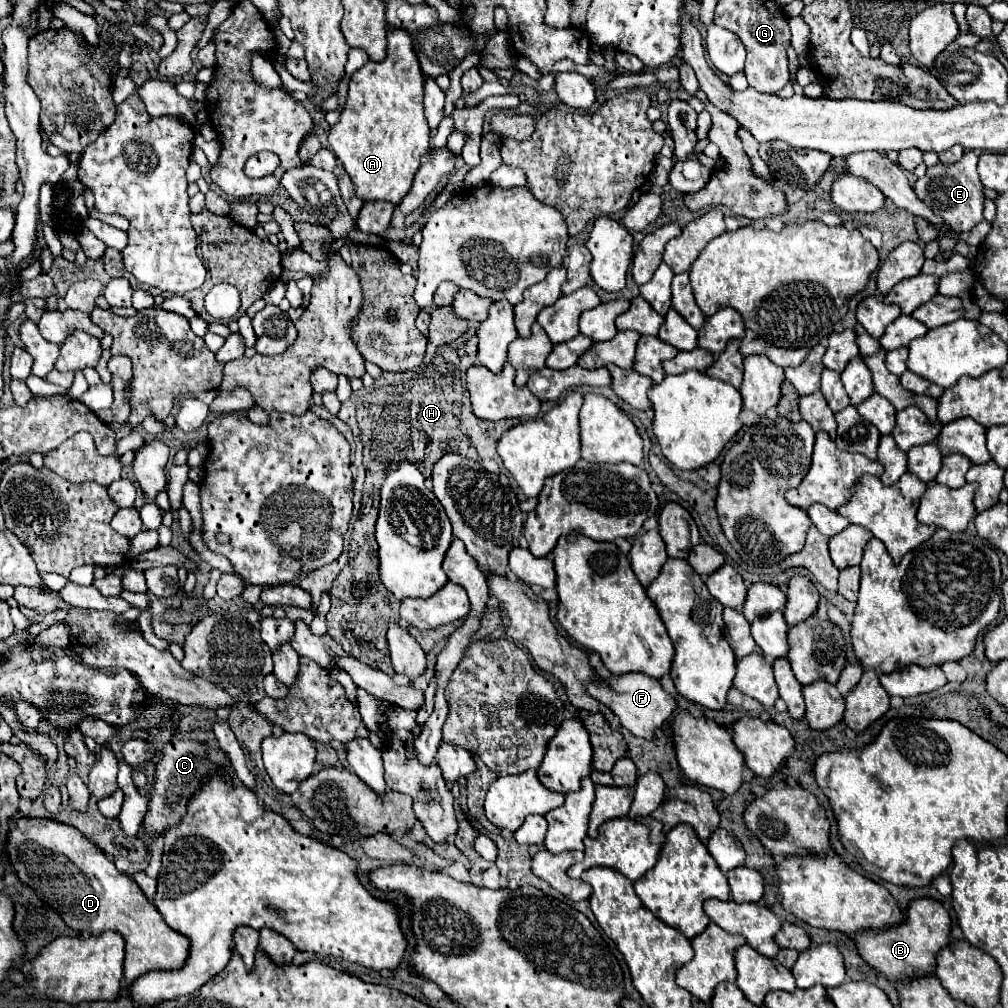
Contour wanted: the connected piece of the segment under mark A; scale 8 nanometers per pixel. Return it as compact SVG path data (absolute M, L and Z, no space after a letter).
M388 28L388 52L382 62L366 62L350 78L344 112L330 128L328 142L362 200L400 204L412 186L422 156L430 148L430 128L422 110L424 74L406 30Z

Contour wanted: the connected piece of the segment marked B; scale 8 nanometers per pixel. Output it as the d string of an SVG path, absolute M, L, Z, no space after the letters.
M916 898L908 904L904 922L884 930L860 930L854 938L858 954L878 972L886 974L890 980L900 982L908 976L928 976L934 974L936 954L948 944L950 916L944 906L934 898Z

